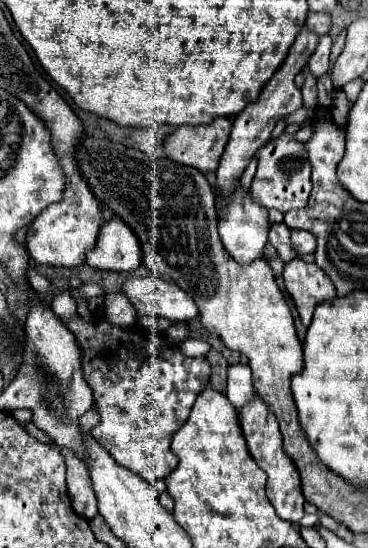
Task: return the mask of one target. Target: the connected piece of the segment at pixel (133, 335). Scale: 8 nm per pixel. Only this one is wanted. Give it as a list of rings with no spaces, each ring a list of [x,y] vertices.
[[[75,315],[67,321],[81,349],[81,369],[93,391],[93,407],[101,421],[89,433],[101,441],[109,455],[131,473],[153,483],[177,467],[171,441],[199,393],[209,385],[207,357],[187,357],[177,343],[143,337],[135,327],[115,327],[105,317],[85,321]]]

